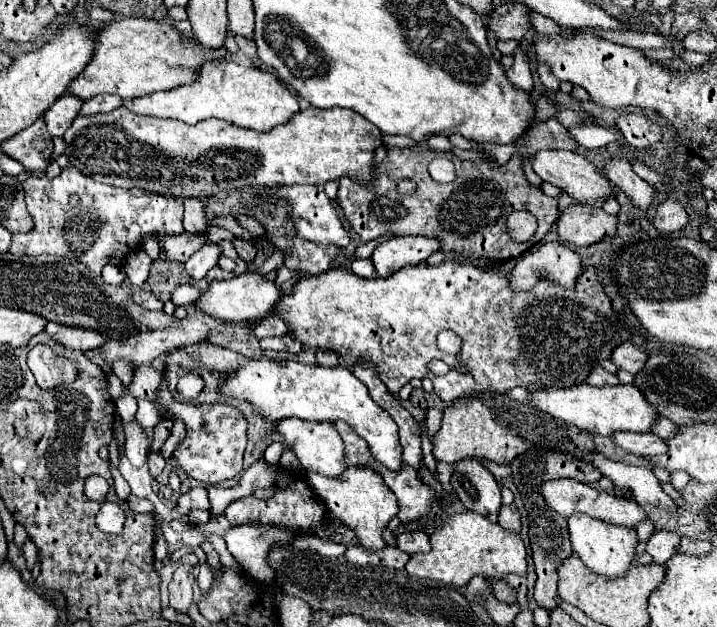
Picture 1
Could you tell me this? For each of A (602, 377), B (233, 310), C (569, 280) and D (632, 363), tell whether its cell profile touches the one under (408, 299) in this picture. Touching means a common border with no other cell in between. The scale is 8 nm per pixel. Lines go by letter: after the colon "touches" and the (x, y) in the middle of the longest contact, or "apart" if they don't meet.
A: touches (590, 372)
B: touches (275, 303)
C: touches (539, 281)
D: touches (616, 346)

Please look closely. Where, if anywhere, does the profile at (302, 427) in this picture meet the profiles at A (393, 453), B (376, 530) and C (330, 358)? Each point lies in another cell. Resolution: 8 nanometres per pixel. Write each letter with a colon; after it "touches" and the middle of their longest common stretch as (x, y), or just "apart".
A: touches (305, 419)
B: touches (327, 475)
C: apart

